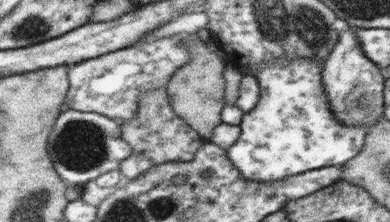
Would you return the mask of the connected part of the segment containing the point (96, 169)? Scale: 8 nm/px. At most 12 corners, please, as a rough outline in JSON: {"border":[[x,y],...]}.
{"border":[[66,109],[48,153],[73,187],[119,169],[131,146],[119,121]]}

